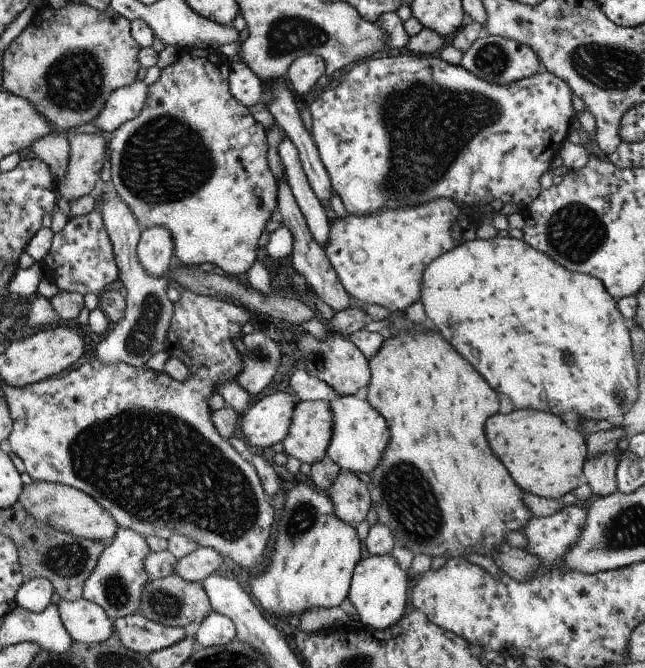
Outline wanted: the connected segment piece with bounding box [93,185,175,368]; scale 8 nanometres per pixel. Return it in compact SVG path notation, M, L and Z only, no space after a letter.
M103 185L100 202L96 204L103 214L104 224L111 240L114 242L115 256L119 265L119 284L126 287L126 312L114 328L108 329L98 342L95 342L95 358L104 364L123 362L130 366L143 367L156 352L167 350L166 334L172 322L174 303L168 298L168 287L173 285L167 276L153 277L144 272L138 260L137 246L141 237L142 226L130 210L130 207L119 197L110 185Z

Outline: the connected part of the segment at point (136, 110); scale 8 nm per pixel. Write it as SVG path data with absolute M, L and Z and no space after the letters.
M136 80L112 92L104 110L93 123L103 132L114 132L142 112L148 98L148 87L144 81Z

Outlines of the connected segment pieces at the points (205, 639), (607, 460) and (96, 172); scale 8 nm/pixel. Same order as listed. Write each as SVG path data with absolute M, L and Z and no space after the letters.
M210 612L200 628L194 634L198 648L212 648L212 646L224 646L237 638L236 626L230 618L218 612Z
M613 453L587 458L583 464L584 481L590 485L594 494L608 496L617 491L616 468L617 462Z
M70 131L66 135L70 143L70 160L59 187L60 196L70 203L96 188L106 158L106 142L99 133Z

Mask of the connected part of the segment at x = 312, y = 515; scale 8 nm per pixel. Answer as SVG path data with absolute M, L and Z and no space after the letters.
M299 482L292 488L284 502L284 510L280 518L274 522L271 544L269 545L270 562L260 571L251 571L248 584L250 595L258 600L267 615L272 618L285 619L288 616L298 616L308 612L310 608L333 608L342 604L349 595L354 569L362 558L362 542L358 538L356 527L334 514L334 504L324 490L312 489L304 482Z

